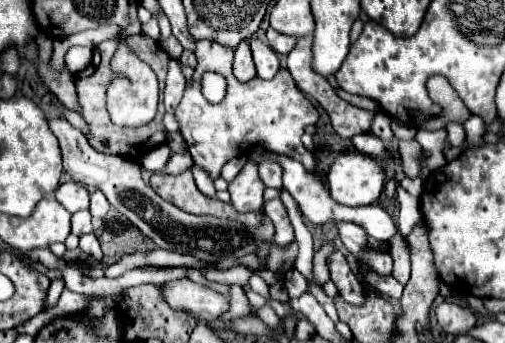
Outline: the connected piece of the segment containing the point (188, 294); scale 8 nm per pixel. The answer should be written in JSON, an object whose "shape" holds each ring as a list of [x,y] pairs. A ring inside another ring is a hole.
{"shape":[[[179,279],[163,285],[165,299],[171,305],[181,305],[181,309],[191,309],[199,319],[213,323],[229,311],[229,299],[209,287],[193,283],[189,279]]]}

